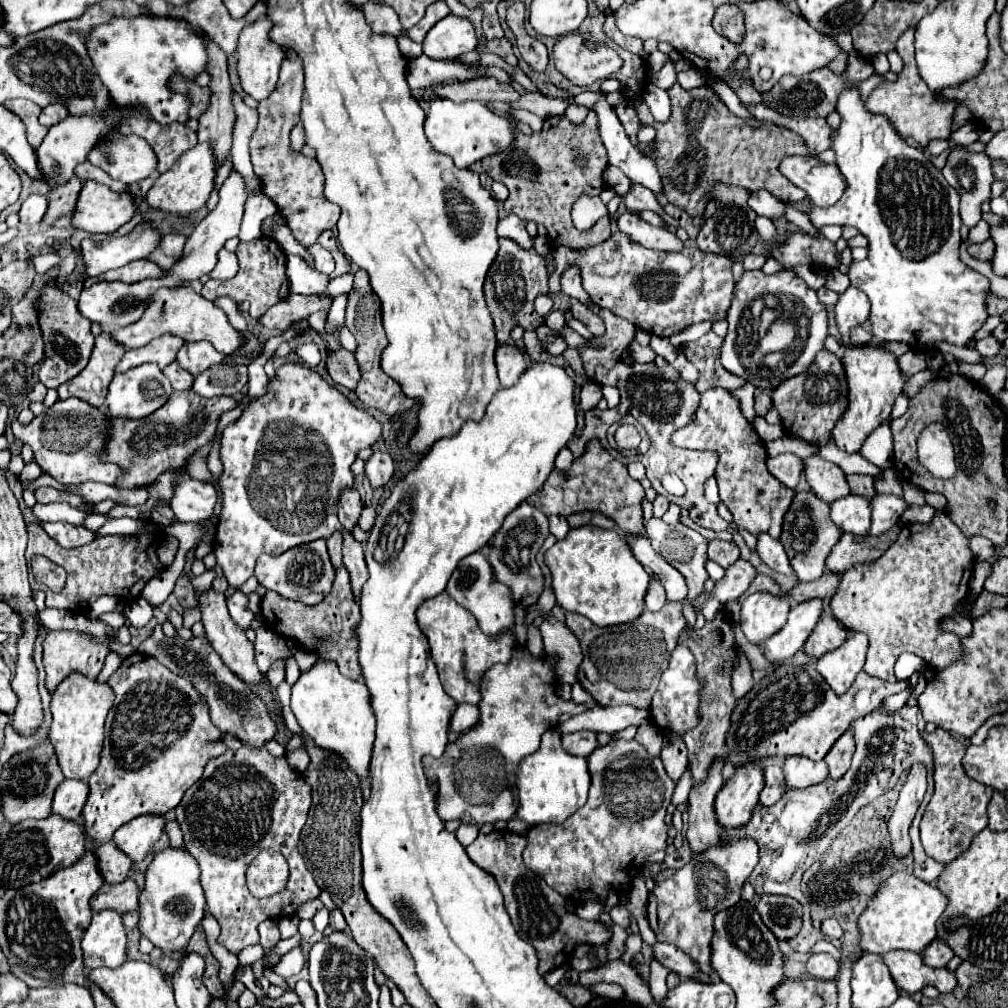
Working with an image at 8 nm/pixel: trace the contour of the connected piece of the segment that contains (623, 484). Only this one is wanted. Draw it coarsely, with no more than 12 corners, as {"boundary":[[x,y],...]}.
{"boundary":[[594,439],[528,497],[542,513],[602,511],[644,535],[644,487]]}

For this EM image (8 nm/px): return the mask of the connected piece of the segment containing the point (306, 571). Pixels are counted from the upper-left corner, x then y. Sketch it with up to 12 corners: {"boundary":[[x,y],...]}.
{"boundary":[[326,541],[258,557],[254,575],[316,605],[332,589]]}

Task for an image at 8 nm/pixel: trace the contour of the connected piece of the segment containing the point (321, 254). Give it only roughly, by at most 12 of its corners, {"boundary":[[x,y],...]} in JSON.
{"boundary":[[312,245],[310,251],[320,273],[334,271],[334,259],[322,245]]}

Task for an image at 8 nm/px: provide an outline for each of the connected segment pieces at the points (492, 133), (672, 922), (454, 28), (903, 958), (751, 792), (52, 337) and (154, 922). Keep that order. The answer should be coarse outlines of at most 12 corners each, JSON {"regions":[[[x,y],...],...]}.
{"regions":[[[482,101],[430,103],[426,137],[458,169],[508,149],[524,123]],[[752,839],[722,841],[656,883],[658,941],[706,975],[714,915],[740,901]],[[446,15],[424,39],[424,53],[454,59],[476,49],[468,19]],[[918,953],[884,955],[896,987],[918,993],[926,985],[950,993],[946,967],[924,965]],[[742,765],[714,801],[716,821],[736,829],[750,821],[764,771]],[[54,285],[40,299],[46,387],[76,377],[94,347],[90,321]],[[156,853],[138,899],[140,933],[180,951],[204,919],[196,859]]]}

